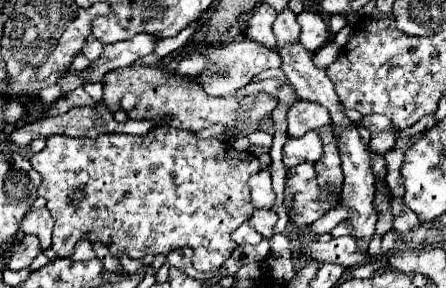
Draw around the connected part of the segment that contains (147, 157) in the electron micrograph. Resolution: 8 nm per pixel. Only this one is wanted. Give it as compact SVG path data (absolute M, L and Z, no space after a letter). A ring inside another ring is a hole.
M161 125L157 129L153 129L149 135L143 135L143 137L137 137L137 135L119 135L119 133L101 133L99 137L91 139L91 137L81 137L81 139L75 139L75 137L67 137L67 135L53 135L47 139L47 145L41 153L35 153L31 157L31 165L35 167L35 171L43 177L37 193L41 197L47 199L47 209L51 211L53 219L55 219L55 229L53 229L53 245L51 249L55 251L55 255L59 259L63 257L69 257L73 253L73 247L75 243L83 237L83 239L89 239L91 243L99 241L99 243L105 243L111 251L111 255L119 257L119 255L129 255L133 259L139 259L143 255L167 255L169 251L173 249L179 249L179 247L191 247L193 249L193 267L197 271L217 271L233 253L235 249L235 243L231 241L231 233L251 217L253 213L253 205L251 205L251 193L249 193L249 187L247 187L247 179L255 173L261 171L261 165L259 161L251 155L251 153L245 153L245 151L235 151L233 147L229 147L225 141L217 141L217 139L205 139L205 141L199 141L195 137L195 133L191 131L183 131L183 129L175 129L171 125Z

